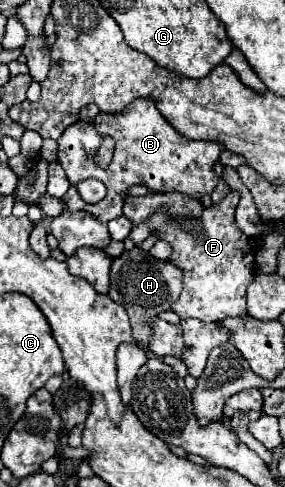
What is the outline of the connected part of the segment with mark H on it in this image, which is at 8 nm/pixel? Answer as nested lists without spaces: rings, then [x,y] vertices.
[[[133,247],[131,251],[125,251],[113,259],[109,297],[115,303],[123,305],[123,309],[131,317],[131,329],[135,333],[135,339],[141,345],[147,345],[147,337],[151,335],[149,319],[155,319],[161,311],[169,311],[171,303],[177,301],[181,287],[183,287],[181,269],[177,269],[175,265],[167,265],[167,261],[149,257],[147,251]]]

